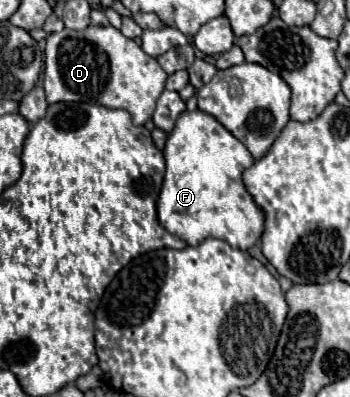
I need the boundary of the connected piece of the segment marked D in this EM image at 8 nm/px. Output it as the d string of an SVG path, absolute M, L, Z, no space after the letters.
M90 25L84 31L62 29L46 39L44 91L48 103L98 103L110 109L124 109L132 115L132 123L144 125L154 115L166 77L168 75L154 57L146 55L134 39L124 37L114 27Z

